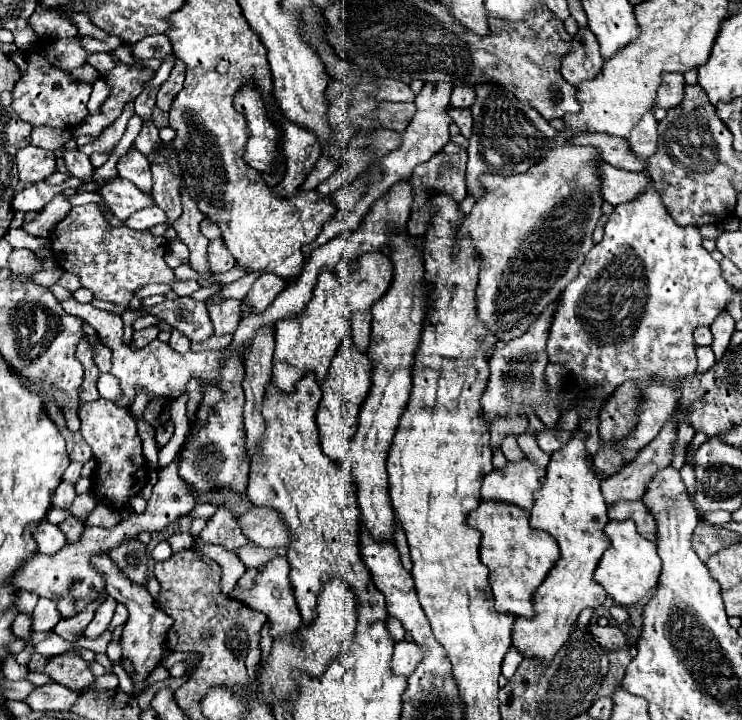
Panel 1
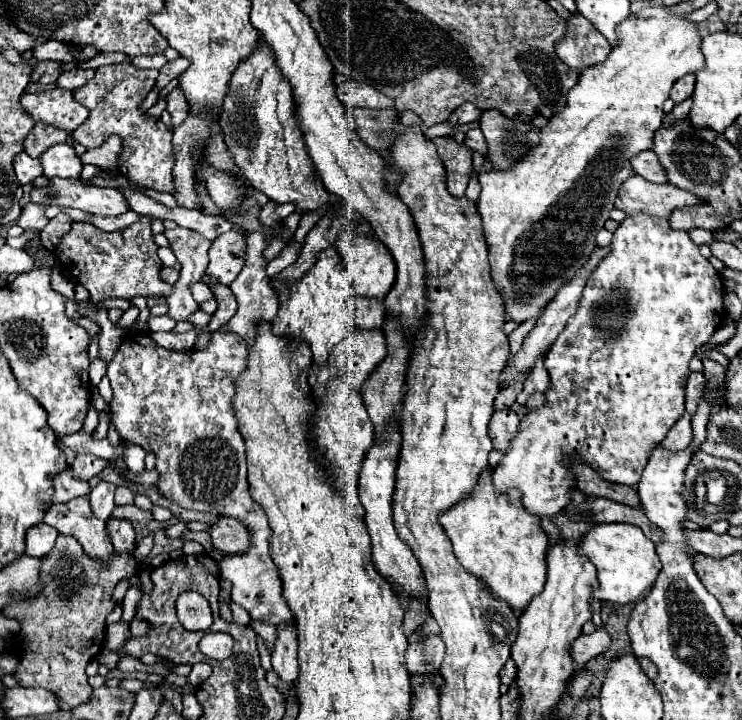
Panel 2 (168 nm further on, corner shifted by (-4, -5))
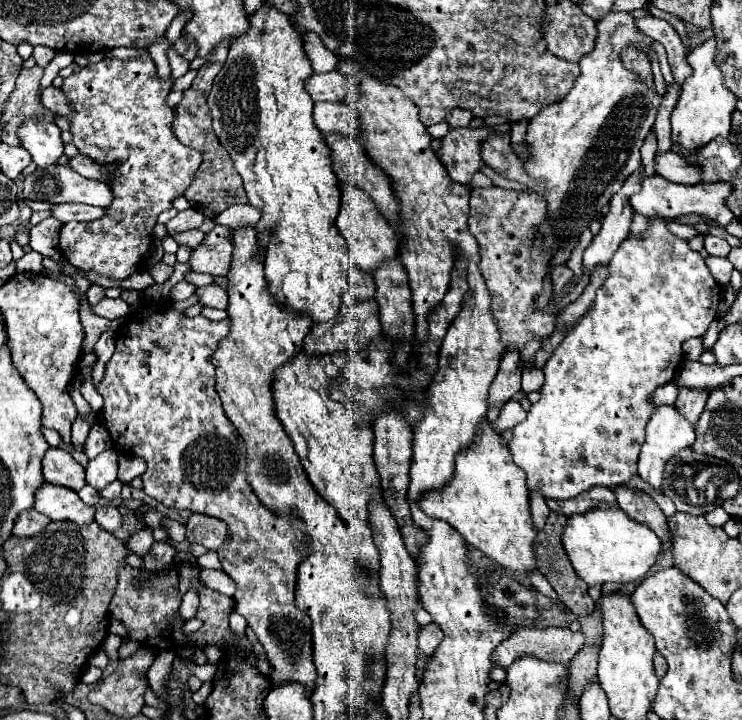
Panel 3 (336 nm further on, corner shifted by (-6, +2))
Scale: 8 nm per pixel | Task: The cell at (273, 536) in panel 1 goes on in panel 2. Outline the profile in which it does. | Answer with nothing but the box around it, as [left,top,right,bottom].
[206,517,250,555]

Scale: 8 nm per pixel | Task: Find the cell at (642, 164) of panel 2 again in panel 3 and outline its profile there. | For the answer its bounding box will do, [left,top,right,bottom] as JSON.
[654,150,700,184]

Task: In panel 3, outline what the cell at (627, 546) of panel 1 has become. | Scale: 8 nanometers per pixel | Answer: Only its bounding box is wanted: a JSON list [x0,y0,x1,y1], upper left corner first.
[564,504,662,586]

